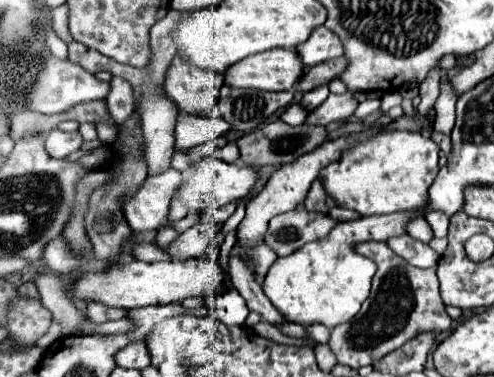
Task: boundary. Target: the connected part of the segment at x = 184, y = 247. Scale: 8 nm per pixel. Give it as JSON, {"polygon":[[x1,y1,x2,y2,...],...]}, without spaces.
{"polygon":[[199,222,185,230,165,252,171,254,171,258,187,260,187,258,199,258,211,244,213,236,223,228,223,222]]}

